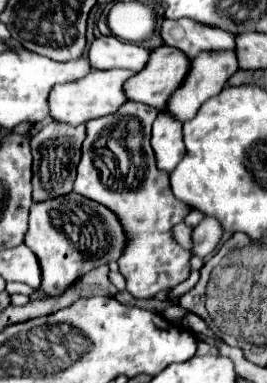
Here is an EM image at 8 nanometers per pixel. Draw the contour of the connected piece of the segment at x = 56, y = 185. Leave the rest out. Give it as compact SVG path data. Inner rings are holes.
M49 122L43 130L29 138L33 152L33 200L43 202L63 196L73 190L75 170L81 158L81 144L85 140L85 124L67 126L61 122Z

